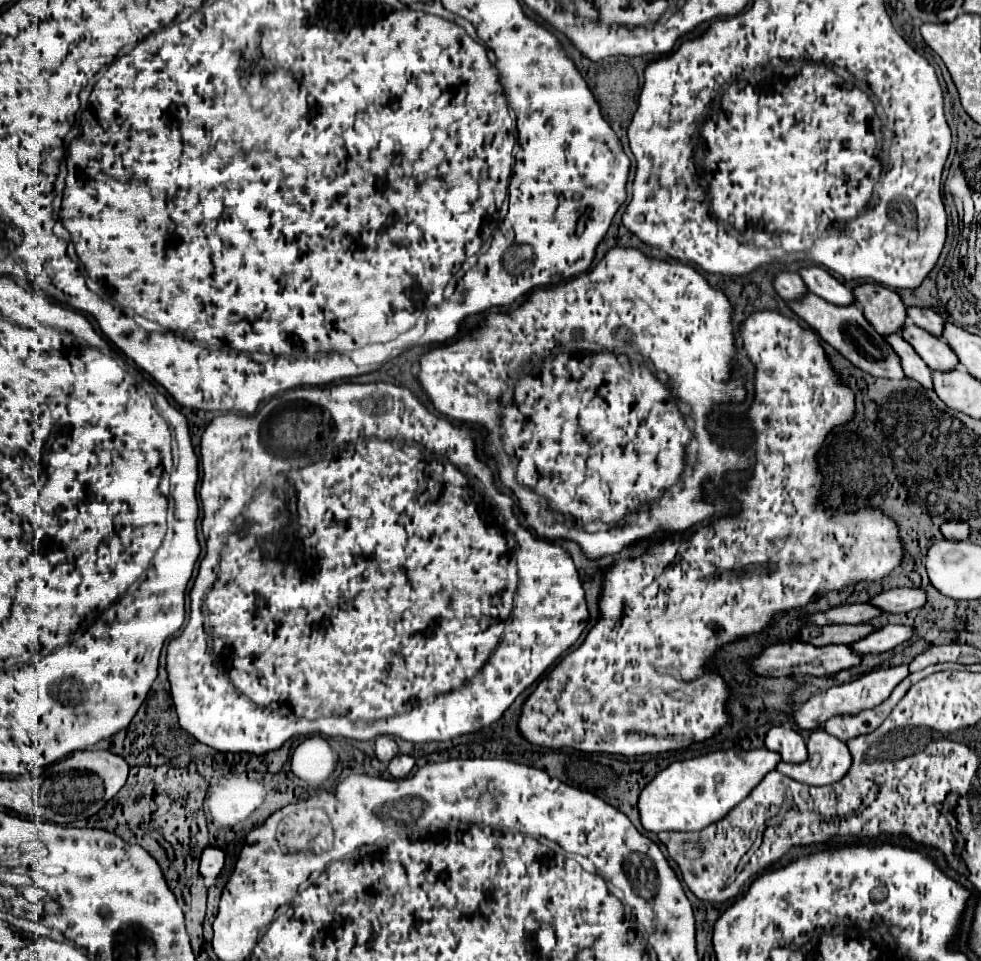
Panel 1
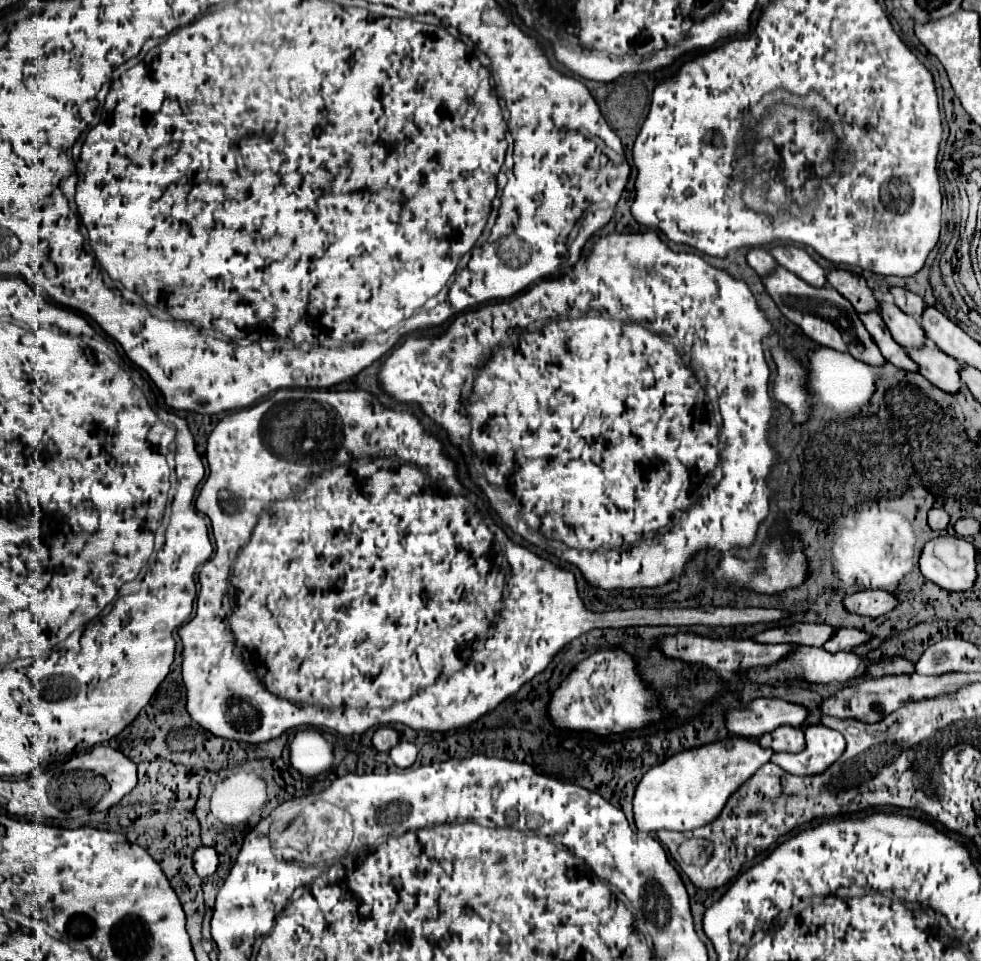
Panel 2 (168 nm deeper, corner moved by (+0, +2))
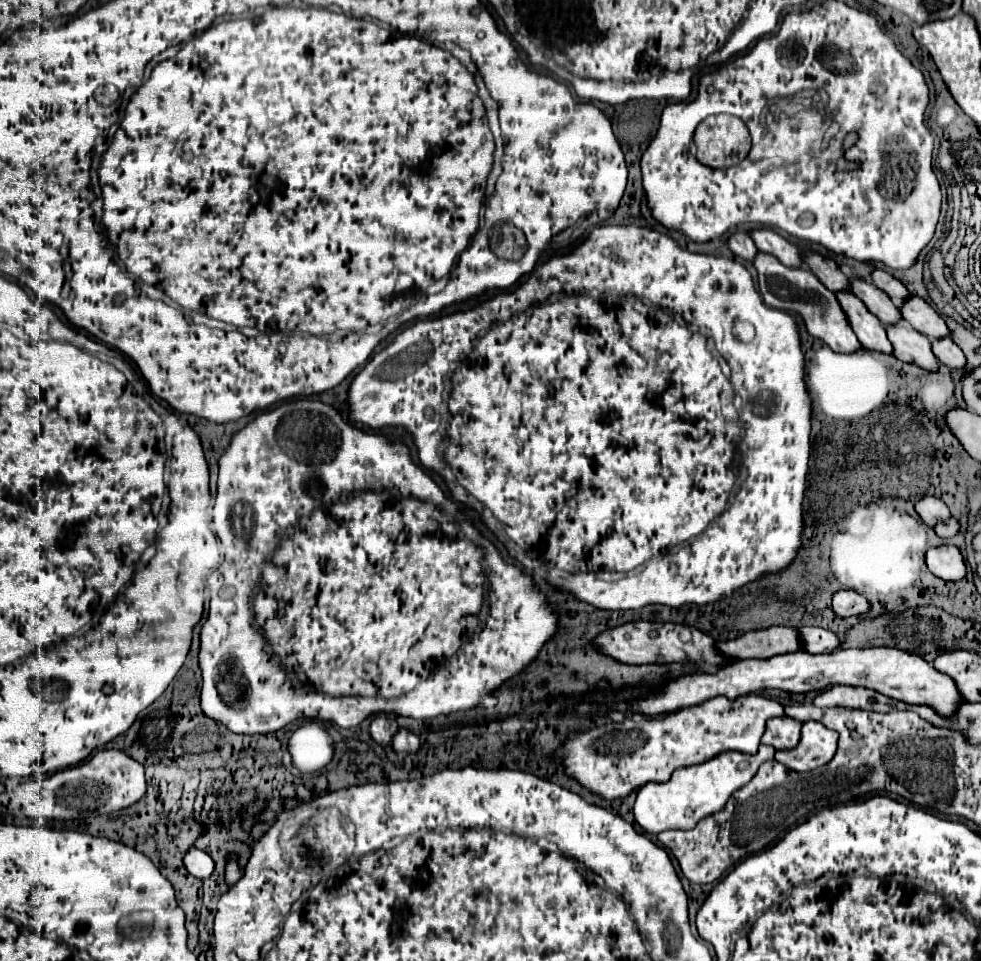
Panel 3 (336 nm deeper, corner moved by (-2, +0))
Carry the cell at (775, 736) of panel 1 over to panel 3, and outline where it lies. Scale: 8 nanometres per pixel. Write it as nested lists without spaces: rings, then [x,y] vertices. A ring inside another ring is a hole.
[[[789,716],[771,718],[767,722],[767,730],[761,738],[761,744],[769,744],[775,750],[791,750],[799,744],[801,738],[801,722]]]

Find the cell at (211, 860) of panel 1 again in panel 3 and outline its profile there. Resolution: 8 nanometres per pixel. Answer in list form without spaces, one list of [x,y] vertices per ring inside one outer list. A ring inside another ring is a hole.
[[[191,848],[191,850],[185,854],[183,862],[185,862],[187,872],[189,872],[191,876],[195,876],[195,878],[201,878],[201,880],[207,878],[207,876],[211,876],[211,872],[213,872],[213,868],[215,868],[213,858],[211,858],[207,852],[199,850],[199,848]]]

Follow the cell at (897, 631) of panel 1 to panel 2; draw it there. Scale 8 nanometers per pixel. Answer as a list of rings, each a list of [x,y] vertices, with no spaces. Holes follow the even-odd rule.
[[[837,628],[837,634],[833,634],[833,638],[829,638],[829,642],[825,642],[825,650],[829,652],[841,652],[841,650],[851,650],[853,646],[867,642],[871,636],[861,632],[861,630],[853,630],[853,628]]]

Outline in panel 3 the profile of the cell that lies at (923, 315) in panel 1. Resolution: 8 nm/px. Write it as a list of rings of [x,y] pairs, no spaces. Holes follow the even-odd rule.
[[[875,270],[871,278],[873,278],[873,284],[875,284],[877,288],[881,288],[899,308],[901,308],[901,306],[907,302],[907,298],[911,296],[909,290],[907,290],[897,278],[893,278],[891,274],[887,274],[885,270]]]

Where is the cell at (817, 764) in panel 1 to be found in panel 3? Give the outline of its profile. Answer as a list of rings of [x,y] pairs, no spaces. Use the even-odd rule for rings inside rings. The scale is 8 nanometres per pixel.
[[[805,722],[801,740],[793,750],[775,752],[775,760],[795,772],[807,772],[827,764],[837,752],[839,734],[821,722]]]

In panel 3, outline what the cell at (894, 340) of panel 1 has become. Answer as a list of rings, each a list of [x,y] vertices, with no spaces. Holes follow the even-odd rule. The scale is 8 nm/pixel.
[[[837,292],[839,304],[843,310],[847,310],[847,318],[851,322],[851,328],[855,330],[859,342],[867,350],[877,350],[883,354],[893,354],[891,342],[887,340],[885,326],[879,322],[875,314],[867,310],[867,306],[851,292]]]

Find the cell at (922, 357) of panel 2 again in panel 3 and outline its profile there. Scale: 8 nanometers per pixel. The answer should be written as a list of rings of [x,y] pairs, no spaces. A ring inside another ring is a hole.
[[[901,322],[897,326],[887,326],[887,336],[895,348],[895,358],[899,358],[901,362],[915,364],[927,372],[939,370],[939,360],[931,350],[929,338],[911,328],[911,324]]]

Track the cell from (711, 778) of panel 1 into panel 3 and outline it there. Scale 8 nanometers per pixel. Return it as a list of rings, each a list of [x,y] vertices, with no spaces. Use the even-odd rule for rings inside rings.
[[[761,744],[757,754],[723,752],[703,764],[677,768],[667,782],[649,782],[639,790],[633,806],[635,820],[649,834],[659,834],[663,830],[691,830],[705,816],[719,812],[729,796],[743,788],[757,774],[759,766],[773,758],[773,754],[775,748]]]

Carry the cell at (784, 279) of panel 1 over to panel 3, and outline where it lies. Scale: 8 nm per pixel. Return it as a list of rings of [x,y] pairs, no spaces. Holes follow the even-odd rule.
[[[747,232],[731,234],[731,238],[729,238],[729,248],[731,248],[731,252],[733,252],[735,256],[739,256],[739,258],[743,258],[743,260],[749,260],[749,262],[755,260],[755,256],[757,256],[757,252],[759,252]]]

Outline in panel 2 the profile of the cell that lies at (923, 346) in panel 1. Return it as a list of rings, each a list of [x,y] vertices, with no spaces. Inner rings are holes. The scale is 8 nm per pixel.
[[[879,302],[879,314],[883,318],[883,322],[887,324],[891,336],[903,346],[903,348],[919,348],[925,342],[925,332],[921,328],[921,324],[901,312],[893,302]]]

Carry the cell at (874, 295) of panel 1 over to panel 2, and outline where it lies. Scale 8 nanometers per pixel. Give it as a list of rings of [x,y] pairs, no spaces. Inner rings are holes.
[[[831,270],[827,274],[829,286],[833,286],[841,296],[845,296],[857,312],[867,312],[867,310],[877,310],[879,304],[873,298],[873,292],[865,284],[865,278],[847,270]]]

